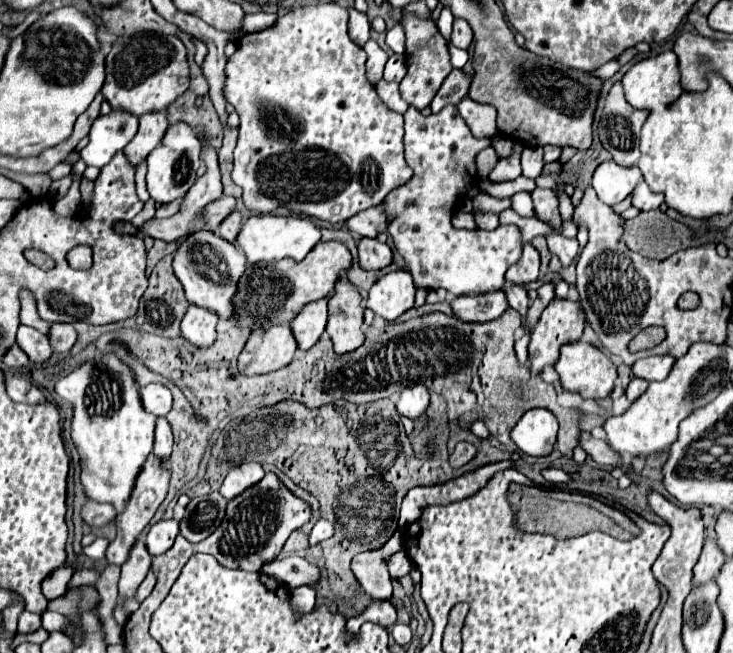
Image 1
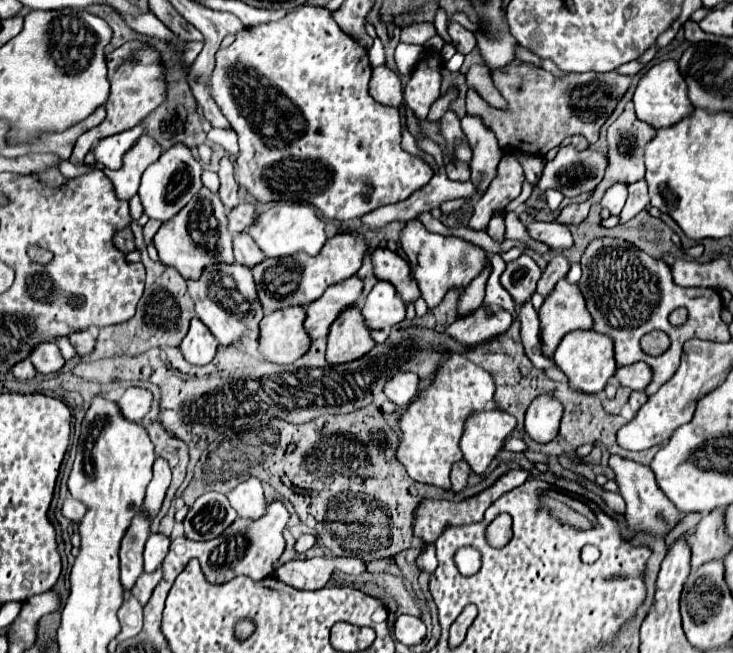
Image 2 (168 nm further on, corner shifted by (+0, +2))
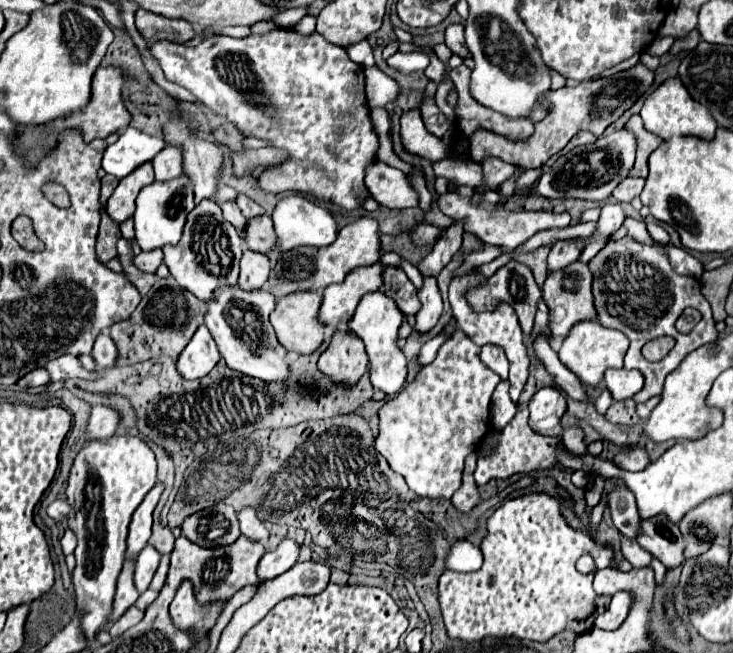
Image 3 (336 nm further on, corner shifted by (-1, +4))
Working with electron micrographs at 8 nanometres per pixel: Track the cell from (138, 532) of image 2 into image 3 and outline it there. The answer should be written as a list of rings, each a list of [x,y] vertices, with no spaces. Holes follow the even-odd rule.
[[[131,557],[131,561],[125,561],[123,571],[119,575],[111,621],[119,619],[137,601],[137,597],[139,597],[139,591],[135,589],[135,583],[133,583],[133,571],[135,571],[135,557]]]

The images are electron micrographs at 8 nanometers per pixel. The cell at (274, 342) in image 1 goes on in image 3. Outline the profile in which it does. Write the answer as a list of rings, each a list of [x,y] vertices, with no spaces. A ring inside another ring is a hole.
[[[313,291],[291,293],[277,301],[271,313],[271,325],[279,343],[287,351],[301,355],[313,353],[323,341],[323,325],[317,321],[321,295]]]

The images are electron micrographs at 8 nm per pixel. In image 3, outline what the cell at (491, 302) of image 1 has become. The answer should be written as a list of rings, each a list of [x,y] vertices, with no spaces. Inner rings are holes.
[[[483,345],[481,347],[481,361],[493,369],[501,379],[507,379],[507,369],[509,369],[509,363],[507,363],[507,357],[503,353],[503,349],[499,349],[497,345]]]

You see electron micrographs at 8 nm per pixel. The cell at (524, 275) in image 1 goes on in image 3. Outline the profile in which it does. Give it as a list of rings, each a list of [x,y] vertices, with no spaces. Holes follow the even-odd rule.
[[[509,261],[489,279],[489,283],[483,289],[471,291],[469,297],[469,303],[473,303],[477,309],[493,309],[499,301],[509,303],[517,311],[519,325],[527,335],[533,327],[537,303],[541,299],[541,289],[535,283],[533,273],[527,265],[519,261]]]

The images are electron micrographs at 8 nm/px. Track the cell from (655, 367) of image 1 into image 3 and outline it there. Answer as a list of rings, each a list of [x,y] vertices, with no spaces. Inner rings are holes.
[[[607,369],[605,387],[611,391],[615,401],[629,399],[643,389],[643,375],[639,371],[627,369]]]

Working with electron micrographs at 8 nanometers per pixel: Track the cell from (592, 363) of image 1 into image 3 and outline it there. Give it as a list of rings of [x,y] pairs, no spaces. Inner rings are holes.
[[[593,319],[593,321],[583,321],[583,323],[575,325],[567,333],[557,355],[563,361],[563,365],[567,365],[567,369],[571,369],[583,381],[583,385],[595,387],[595,385],[603,383],[603,373],[609,367],[615,367],[615,369],[623,367],[623,357],[627,353],[627,347],[629,347],[629,339],[621,331],[607,329]]]

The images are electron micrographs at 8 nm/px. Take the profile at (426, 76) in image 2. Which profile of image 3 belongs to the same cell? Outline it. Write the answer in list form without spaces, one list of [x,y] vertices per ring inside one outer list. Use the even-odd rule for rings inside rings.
[[[409,109],[401,117],[401,139],[409,153],[417,153],[431,161],[445,159],[449,147],[435,135],[431,135],[421,119],[419,109]]]

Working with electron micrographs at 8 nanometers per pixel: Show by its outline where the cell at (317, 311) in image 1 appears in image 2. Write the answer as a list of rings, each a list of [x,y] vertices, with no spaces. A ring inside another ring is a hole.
[[[354,275],[334,287],[330,287],[320,299],[308,305],[308,315],[304,321],[306,331],[312,339],[318,339],[322,335],[328,335],[330,325],[336,321],[336,317],[348,309],[356,307],[362,295],[364,283]]]

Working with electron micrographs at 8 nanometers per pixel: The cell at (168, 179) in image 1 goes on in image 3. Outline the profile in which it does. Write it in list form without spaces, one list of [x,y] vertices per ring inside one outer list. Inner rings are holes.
[[[181,173],[171,181],[153,181],[145,185],[137,197],[135,219],[135,239],[143,251],[163,247],[167,243],[177,243],[181,239],[181,231],[187,219],[187,213],[195,207],[195,195],[191,187],[191,179]]]

